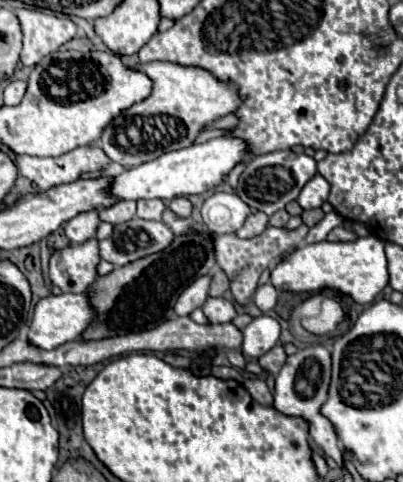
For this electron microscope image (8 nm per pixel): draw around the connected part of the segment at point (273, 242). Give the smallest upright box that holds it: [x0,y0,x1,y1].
[162,208,308,304]

